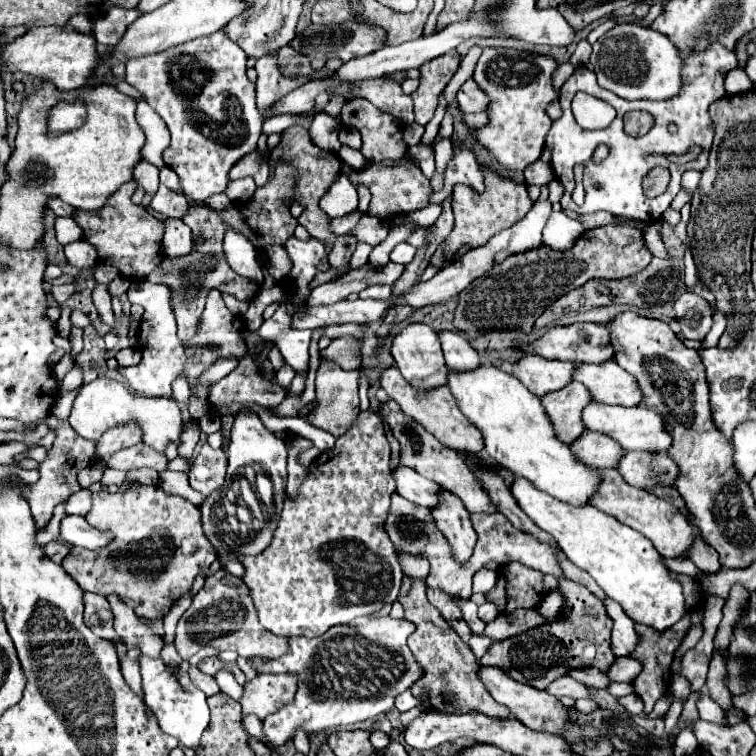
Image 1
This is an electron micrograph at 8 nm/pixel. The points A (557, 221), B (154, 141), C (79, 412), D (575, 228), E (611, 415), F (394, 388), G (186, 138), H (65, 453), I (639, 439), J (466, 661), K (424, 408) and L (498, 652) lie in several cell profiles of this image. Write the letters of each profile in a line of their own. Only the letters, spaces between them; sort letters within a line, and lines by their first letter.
A D
B
C
E I
F K
G
H
J
L

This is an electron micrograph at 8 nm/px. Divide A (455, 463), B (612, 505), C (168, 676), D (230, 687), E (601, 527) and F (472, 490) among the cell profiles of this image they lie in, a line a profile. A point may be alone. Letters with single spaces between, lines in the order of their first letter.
A F
B
C
D
E

